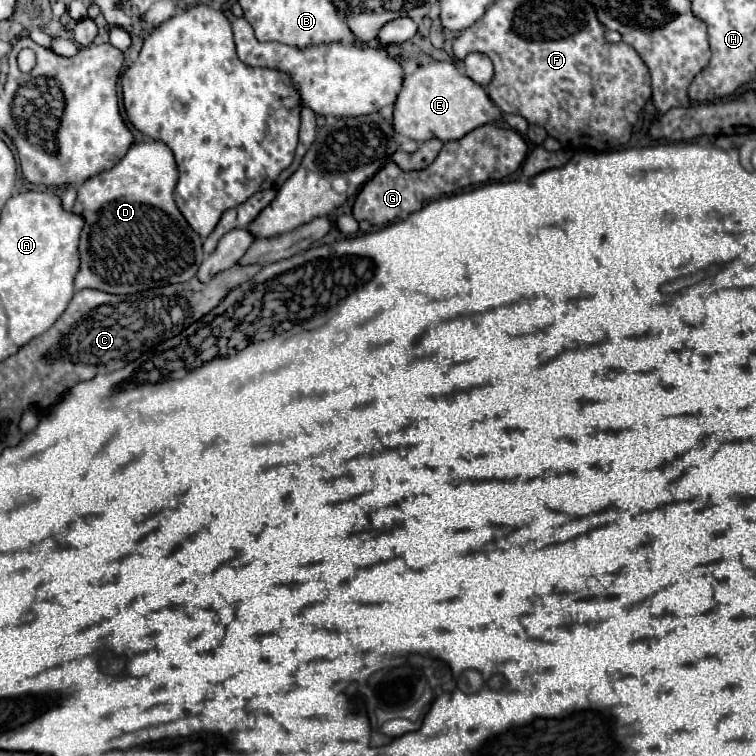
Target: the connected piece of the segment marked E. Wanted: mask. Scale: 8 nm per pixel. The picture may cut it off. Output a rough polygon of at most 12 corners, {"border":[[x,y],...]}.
{"border":[[454,63],[404,77],[392,127],[456,141],[500,117]]}

